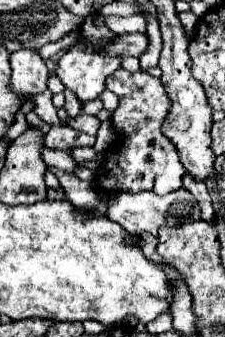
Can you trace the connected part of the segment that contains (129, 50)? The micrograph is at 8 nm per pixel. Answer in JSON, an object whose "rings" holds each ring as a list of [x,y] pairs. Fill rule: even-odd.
{"rings":[[[134,32],[134,34],[120,34],[104,52],[116,52],[118,56],[142,56],[144,50],[148,48],[150,40],[144,32]]]}

